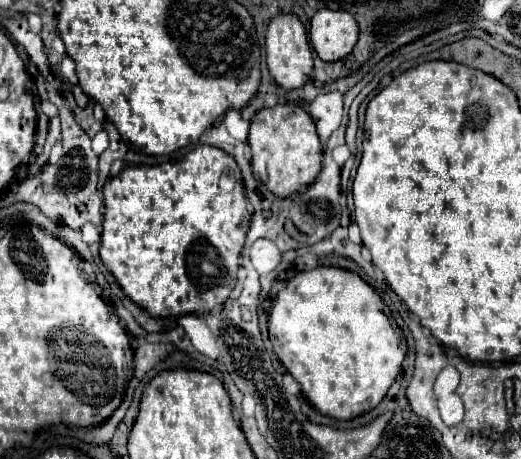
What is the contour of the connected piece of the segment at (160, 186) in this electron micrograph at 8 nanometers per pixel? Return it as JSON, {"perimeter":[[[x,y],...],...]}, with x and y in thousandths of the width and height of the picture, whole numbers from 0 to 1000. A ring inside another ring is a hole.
{"perimeter":[[[382,316],[370,329],[361,333],[351,349],[322,353],[322,357],[299,362],[244,362],[236,366],[225,383],[209,388],[209,397],[202,397],[198,405],[198,444],[202,444],[202,466],[198,466],[198,505],[194,505],[194,566],[198,575],[213,588],[213,597],[221,601],[221,610],[228,614],[228,623],[236,627],[236,636],[267,667],[274,667],[290,688],[347,688],[347,684],[382,684],[382,680],[405,680],[413,667],[424,667],[440,654],[451,619],[455,619],[455,588],[459,588],[459,553],[470,527],[470,505],[478,497],[478,479],[482,466],[474,458],[474,440],[470,427],[463,418],[466,397],[463,397],[463,379],[459,366],[443,344],[436,340],[436,331],[426,325],[401,318]]]}

